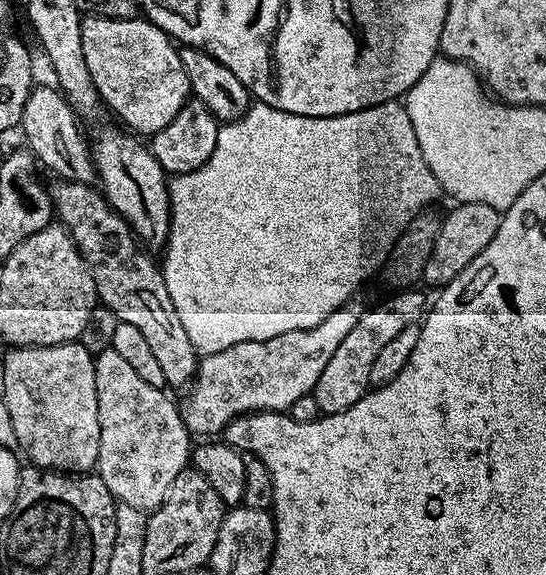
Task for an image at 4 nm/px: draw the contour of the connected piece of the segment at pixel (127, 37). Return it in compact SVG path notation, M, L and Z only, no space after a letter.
M86 16L81 22L83 35L83 59L87 59L87 71L91 71L91 79L97 88L97 96L105 101L121 116L120 124L128 127L134 134L152 135L163 131L175 115L190 100L191 90L187 71L183 71L183 63L178 46L173 38L168 37L159 27L155 27L140 16L127 19L111 19L110 17Z

